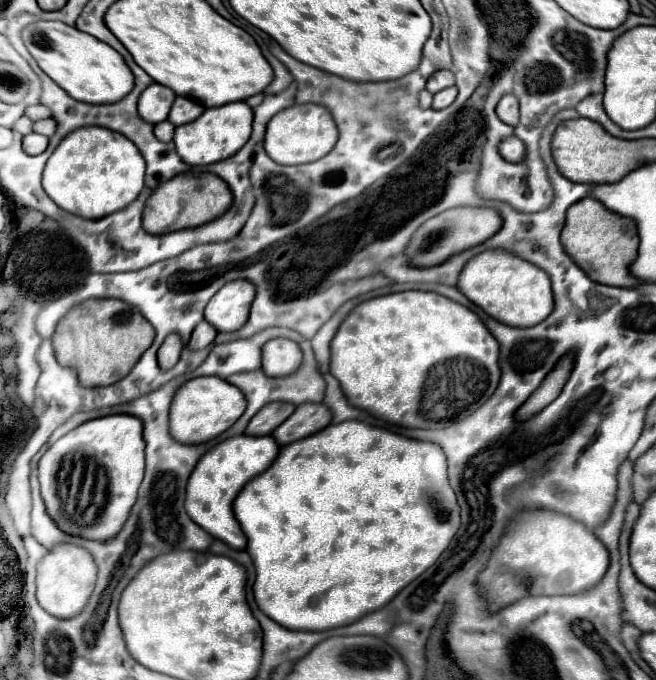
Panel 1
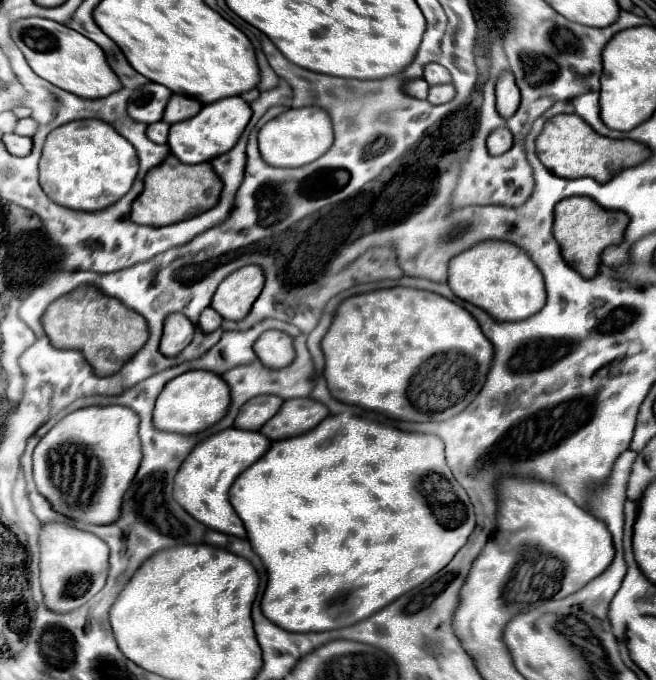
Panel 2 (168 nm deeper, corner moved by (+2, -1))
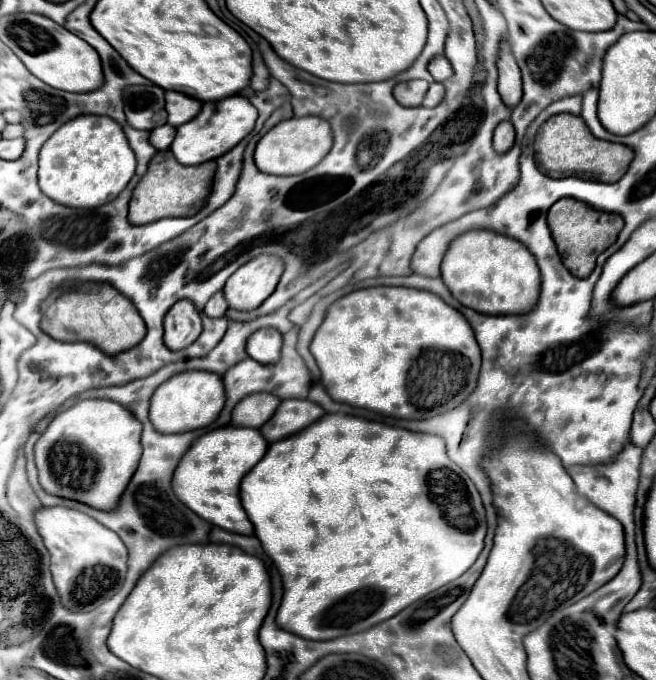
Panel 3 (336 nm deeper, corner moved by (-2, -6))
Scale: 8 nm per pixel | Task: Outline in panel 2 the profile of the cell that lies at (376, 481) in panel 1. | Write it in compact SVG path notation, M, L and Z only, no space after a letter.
M347 412L337 416L327 416L313 432L305 432L305 436L293 436L293 440L279 440L273 442L269 452L257 460L251 468L247 468L233 484L229 492L231 506L235 508L237 516L243 520L247 538L253 550L261 556L263 566L267 568L267 586L261 598L261 610L273 624L285 628L287 632L325 632L335 628L345 628L355 622L361 622L375 614L377 610L385 608L405 592L413 590L441 568L455 556L455 552L467 542L467 536L475 528L475 514L465 490L453 480L449 466L445 462L443 444L433 434L417 434L417 432L403 432L391 426L383 426L377 422L369 422Z

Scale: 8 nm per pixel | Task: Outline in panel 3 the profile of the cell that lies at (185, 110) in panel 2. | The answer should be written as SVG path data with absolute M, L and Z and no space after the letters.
M167 91L165 101L167 101L165 109L169 113L169 125L173 127L179 127L185 121L191 121L201 109L201 101L179 91Z

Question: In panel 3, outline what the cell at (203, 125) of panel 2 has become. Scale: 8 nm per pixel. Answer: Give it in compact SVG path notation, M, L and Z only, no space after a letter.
M241 95L225 97L221 101L207 101L203 103L199 115L193 121L177 127L177 137L171 145L171 151L177 157L177 161L181 161L181 165L199 165L217 159L223 153L231 151L247 133L251 133L255 121L257 109Z

